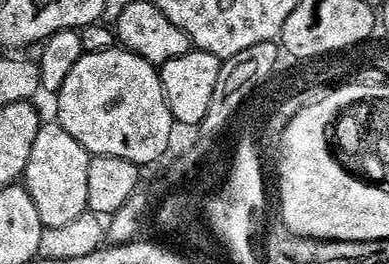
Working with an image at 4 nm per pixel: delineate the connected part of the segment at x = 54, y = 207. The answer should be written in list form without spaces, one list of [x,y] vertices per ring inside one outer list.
[[[44,122],[37,135],[36,144],[33,145],[33,153],[29,159],[29,165],[25,174],[25,186],[30,192],[37,211],[41,213],[41,221],[44,228],[65,227],[72,225],[89,211],[89,177],[91,176],[91,164],[93,156],[76,141],[68,131],[59,126],[58,122]]]

